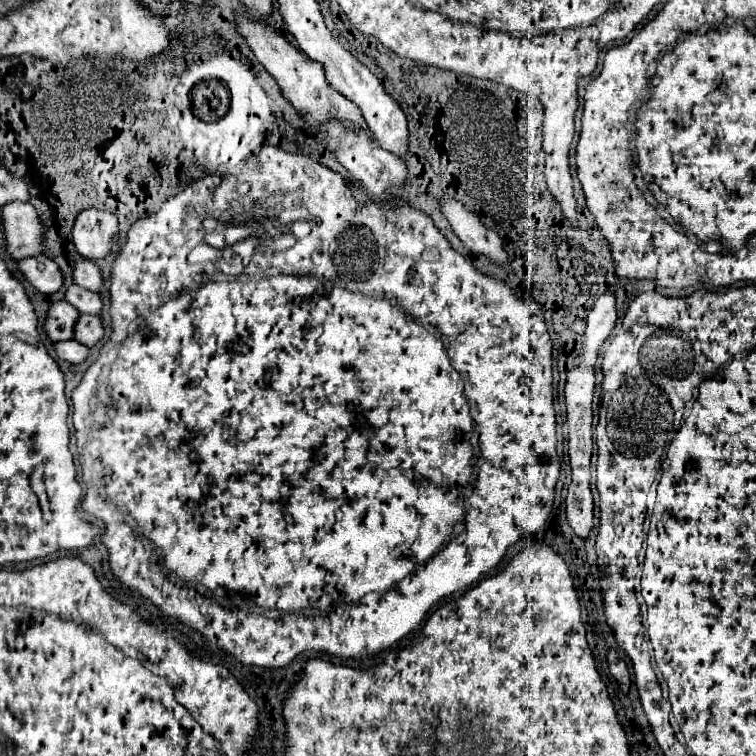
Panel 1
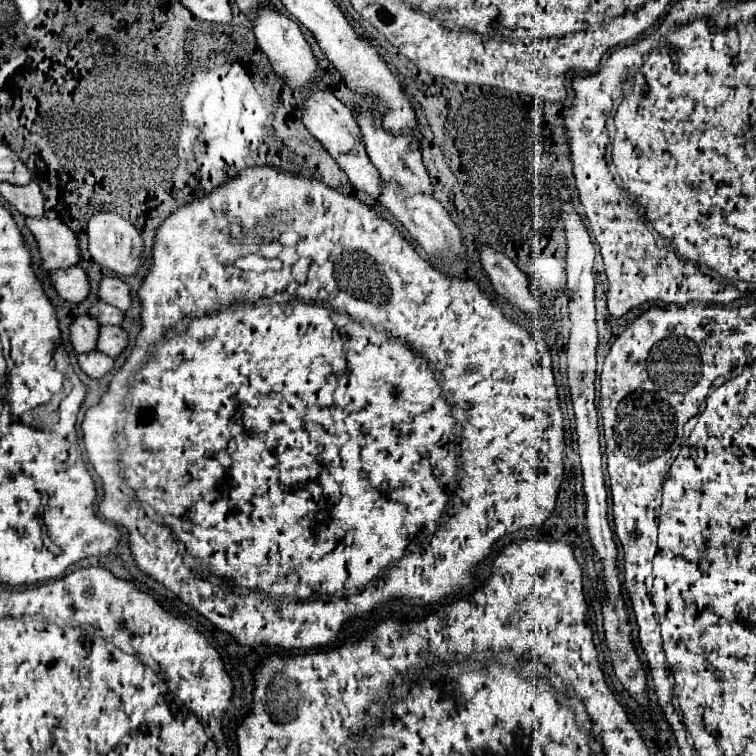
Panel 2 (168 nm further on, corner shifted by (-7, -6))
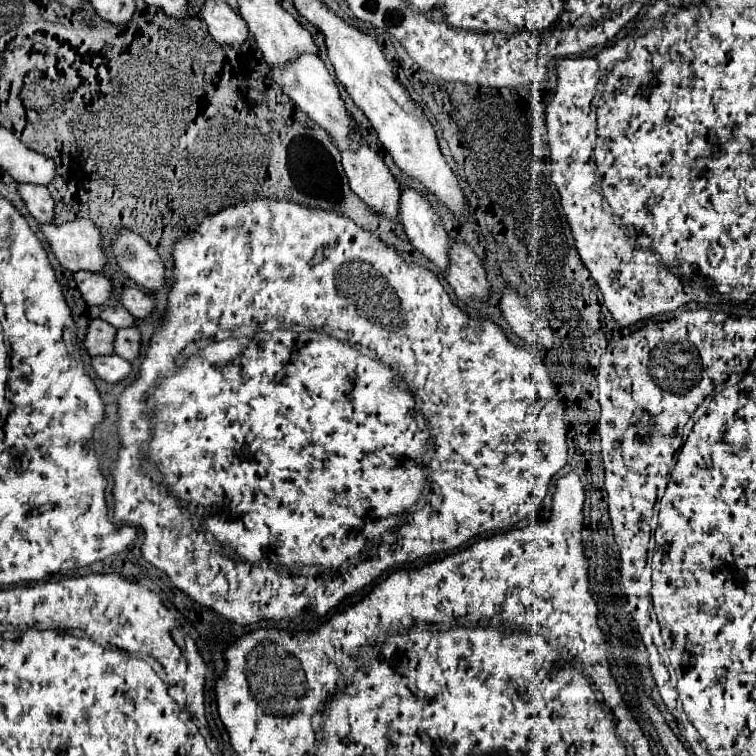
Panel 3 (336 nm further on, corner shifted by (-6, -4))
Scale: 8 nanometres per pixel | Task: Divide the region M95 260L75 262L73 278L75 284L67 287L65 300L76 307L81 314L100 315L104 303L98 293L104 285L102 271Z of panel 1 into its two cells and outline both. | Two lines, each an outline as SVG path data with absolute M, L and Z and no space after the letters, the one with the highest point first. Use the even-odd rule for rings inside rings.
M79 260L75 262L73 278L75 285L84 287L93 293L100 293L102 285L104 285L104 277L102 271L98 268L95 260Z
M73 284L67 287L65 294L66 302L71 303L81 314L99 316L102 307L104 307L101 296L98 293L84 289L84 287Z

